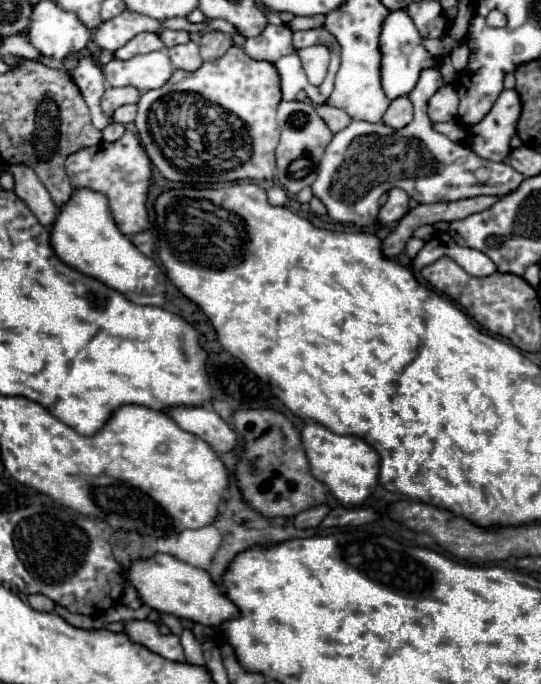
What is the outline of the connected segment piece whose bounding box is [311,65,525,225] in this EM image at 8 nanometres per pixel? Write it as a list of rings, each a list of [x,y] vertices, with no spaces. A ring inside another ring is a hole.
[[[437,65],[421,71],[415,89],[409,93],[415,107],[415,117],[403,129],[375,131],[373,123],[369,121],[351,121],[349,127],[333,137],[321,159],[319,177],[311,185],[313,195],[325,203],[331,219],[355,225],[375,223],[379,213],[379,197],[393,187],[405,189],[405,193],[417,203],[505,195],[517,189],[525,177],[511,169],[511,165],[481,159],[473,149],[453,143],[445,135],[433,131],[433,123],[427,117],[427,103],[441,85],[443,75]]]

